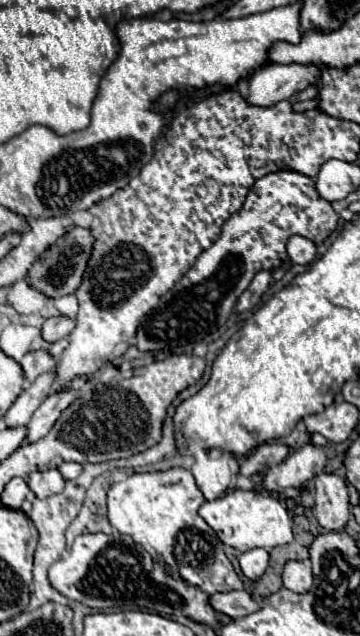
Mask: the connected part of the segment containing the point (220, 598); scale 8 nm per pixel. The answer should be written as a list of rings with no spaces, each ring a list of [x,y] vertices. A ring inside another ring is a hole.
[[[247,591],[213,593],[209,595],[209,605],[219,613],[229,615],[231,619],[245,617],[247,613],[253,613],[255,609],[259,609],[259,603],[255,603]]]

